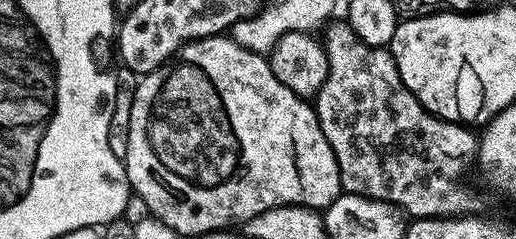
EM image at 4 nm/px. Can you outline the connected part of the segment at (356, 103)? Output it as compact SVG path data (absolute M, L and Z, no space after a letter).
M334 19L325 26L324 48L326 50L326 58L328 59L328 79L324 79L324 83L320 87L316 98L316 112L318 114L318 122L324 131L324 139L328 139L328 143L332 147L332 151L336 155L336 163L340 171L340 183L342 184L343 193L355 193L361 197L371 197L377 201L387 201L393 205L397 205L399 209L405 211L411 218L421 219L423 217L460 217L470 215L475 212L474 197L468 190L462 186L462 172L466 168L475 164L478 156L479 138L474 137L467 126L457 121L445 121L443 117L437 117L435 113L429 113L426 108L418 102L416 95L412 95L412 91L408 91L408 87L404 87L404 79L400 79L400 71L394 62L394 56L390 54L389 48L375 47L364 43L364 39L360 39L360 35L356 35L356 31L350 26L349 20Z

